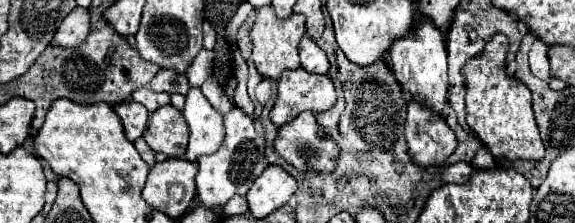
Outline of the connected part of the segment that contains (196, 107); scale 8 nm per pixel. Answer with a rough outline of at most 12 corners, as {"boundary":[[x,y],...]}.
{"boundary":[[198,87],[182,109],[190,127],[186,159],[216,153],[224,119]]}

